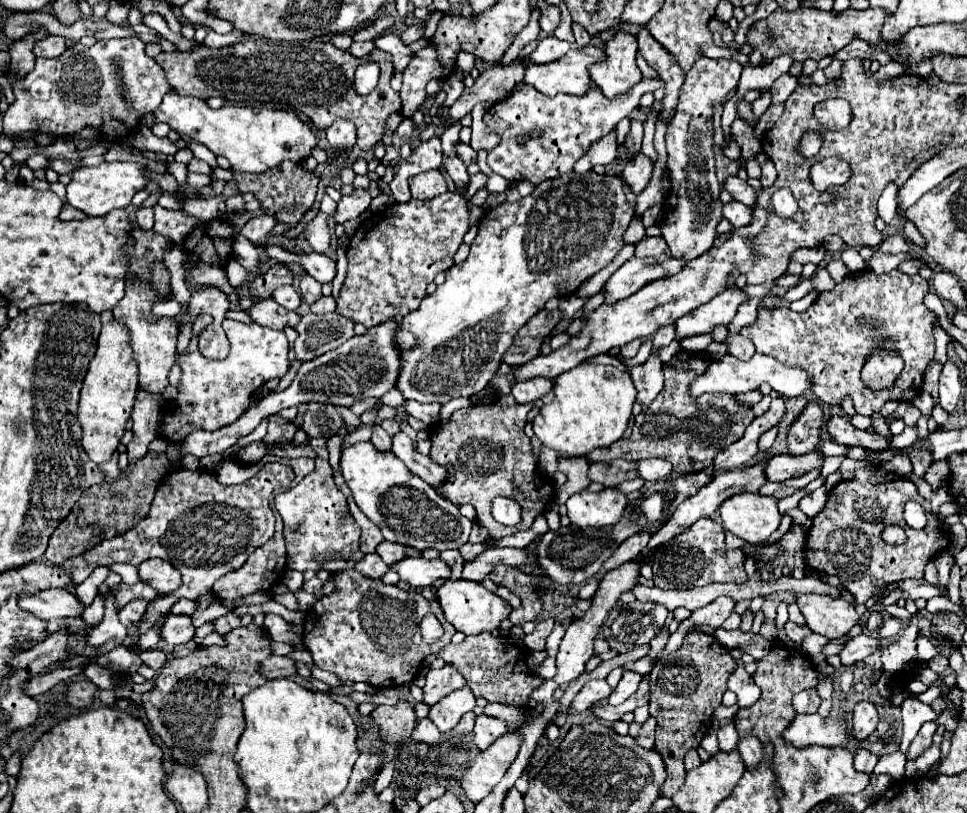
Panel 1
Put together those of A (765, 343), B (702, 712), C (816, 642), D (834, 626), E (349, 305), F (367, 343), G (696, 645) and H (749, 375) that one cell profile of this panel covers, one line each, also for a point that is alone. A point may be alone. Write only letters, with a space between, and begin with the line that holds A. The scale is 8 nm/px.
A
B G
C
D
E
F
H

